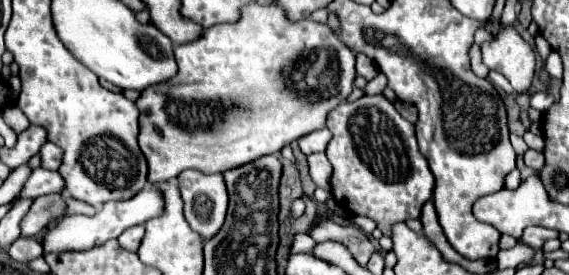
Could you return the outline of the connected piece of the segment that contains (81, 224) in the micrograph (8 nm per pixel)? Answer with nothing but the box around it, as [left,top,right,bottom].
[43,185,165,253]

